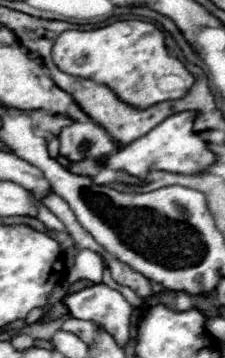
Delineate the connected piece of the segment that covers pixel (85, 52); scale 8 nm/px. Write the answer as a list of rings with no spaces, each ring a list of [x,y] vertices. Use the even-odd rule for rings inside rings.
[[[116,21],[92,31],[64,31],[52,49],[58,69],[74,69],[74,75],[108,85],[122,101],[134,107],[150,107],[160,101],[180,99],[192,87],[194,77],[164,47],[164,35],[146,21]]]

